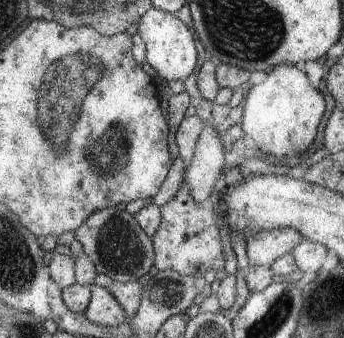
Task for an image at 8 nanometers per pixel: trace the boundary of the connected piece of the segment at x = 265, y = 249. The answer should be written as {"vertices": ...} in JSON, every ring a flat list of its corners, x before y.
{"vertices":[[276,228,267,232,251,232,247,238,247,256,251,263,270,267,279,257,290,254,302,243,302,234,292,228]]}

